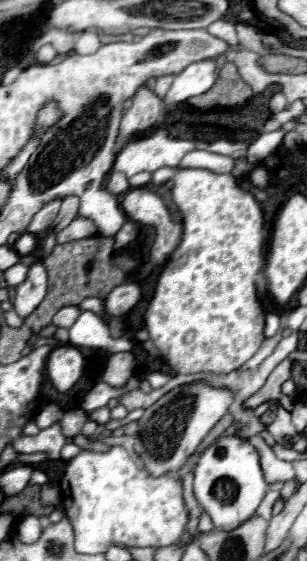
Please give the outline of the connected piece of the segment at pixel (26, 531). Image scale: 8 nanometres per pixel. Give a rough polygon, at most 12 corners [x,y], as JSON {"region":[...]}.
{"region":[[36,516],[18,522],[16,532],[22,542],[40,538],[42,526]]}

